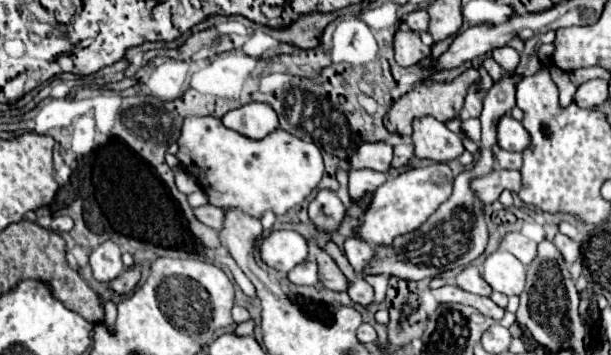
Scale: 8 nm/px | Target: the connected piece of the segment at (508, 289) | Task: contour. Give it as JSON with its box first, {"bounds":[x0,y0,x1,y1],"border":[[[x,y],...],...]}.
{"bounds":[481,250,525,296],"border":[[[495,250],[485,258],[481,276],[493,290],[507,296],[519,296],[525,286],[525,266],[505,250]]]}

